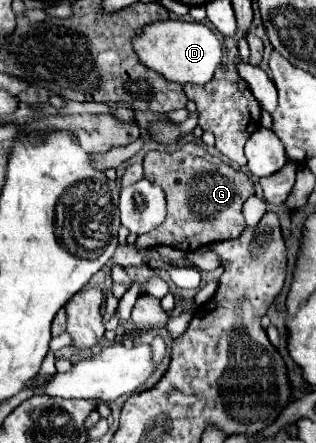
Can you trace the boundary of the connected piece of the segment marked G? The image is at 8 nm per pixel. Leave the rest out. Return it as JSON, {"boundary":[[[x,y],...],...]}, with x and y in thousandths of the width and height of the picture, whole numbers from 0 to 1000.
{"boundary":[[[589,323],[551,345],[475,341],[456,354],[456,400],[519,427],[532,449],[532,485],[500,517],[437,530],[437,562],[538,553],[601,571],[677,544],[747,540],[772,521],[778,503],[766,463],[804,440],[804,413],[778,391],[665,350],[639,327]]]}

